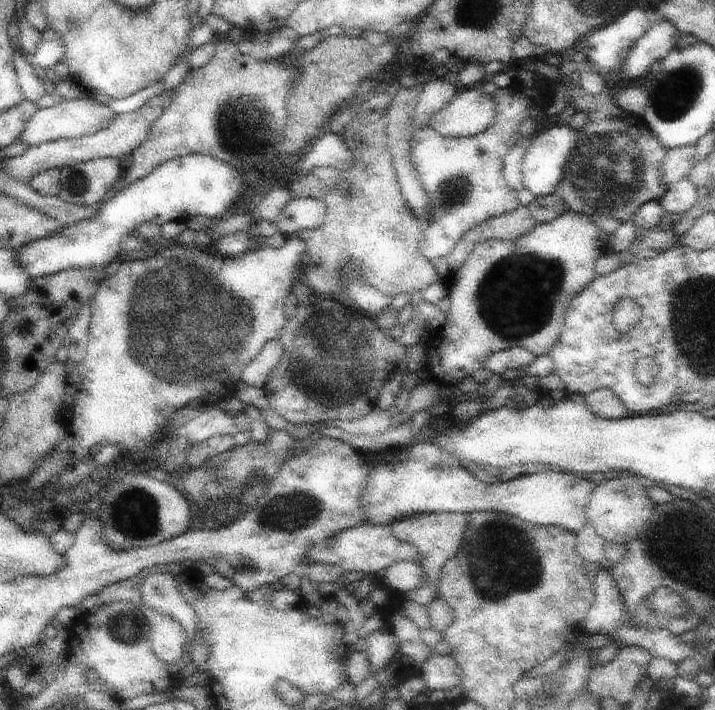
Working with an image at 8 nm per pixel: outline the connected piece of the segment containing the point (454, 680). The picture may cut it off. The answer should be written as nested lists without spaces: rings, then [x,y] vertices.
[[[437,652],[429,654],[421,668],[421,680],[425,682],[427,690],[451,690],[461,686],[461,670],[453,662],[451,656],[441,656]]]

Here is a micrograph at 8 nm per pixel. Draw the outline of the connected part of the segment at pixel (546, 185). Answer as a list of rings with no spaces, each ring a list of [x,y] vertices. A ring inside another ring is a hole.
[[[553,126],[541,132],[539,136],[533,136],[527,144],[527,152],[521,162],[521,182],[523,188],[527,188],[533,196],[549,196],[559,188],[565,172],[565,162],[575,152],[575,130],[569,130],[567,126]]]

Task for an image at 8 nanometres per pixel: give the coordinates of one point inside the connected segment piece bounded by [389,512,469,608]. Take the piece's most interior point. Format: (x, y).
(437, 536)

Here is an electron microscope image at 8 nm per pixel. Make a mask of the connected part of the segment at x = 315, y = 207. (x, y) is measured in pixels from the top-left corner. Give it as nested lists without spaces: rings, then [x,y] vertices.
[[[289,198],[283,212],[275,218],[275,226],[283,236],[291,236],[297,230],[319,228],[325,218],[325,206],[321,200]]]

